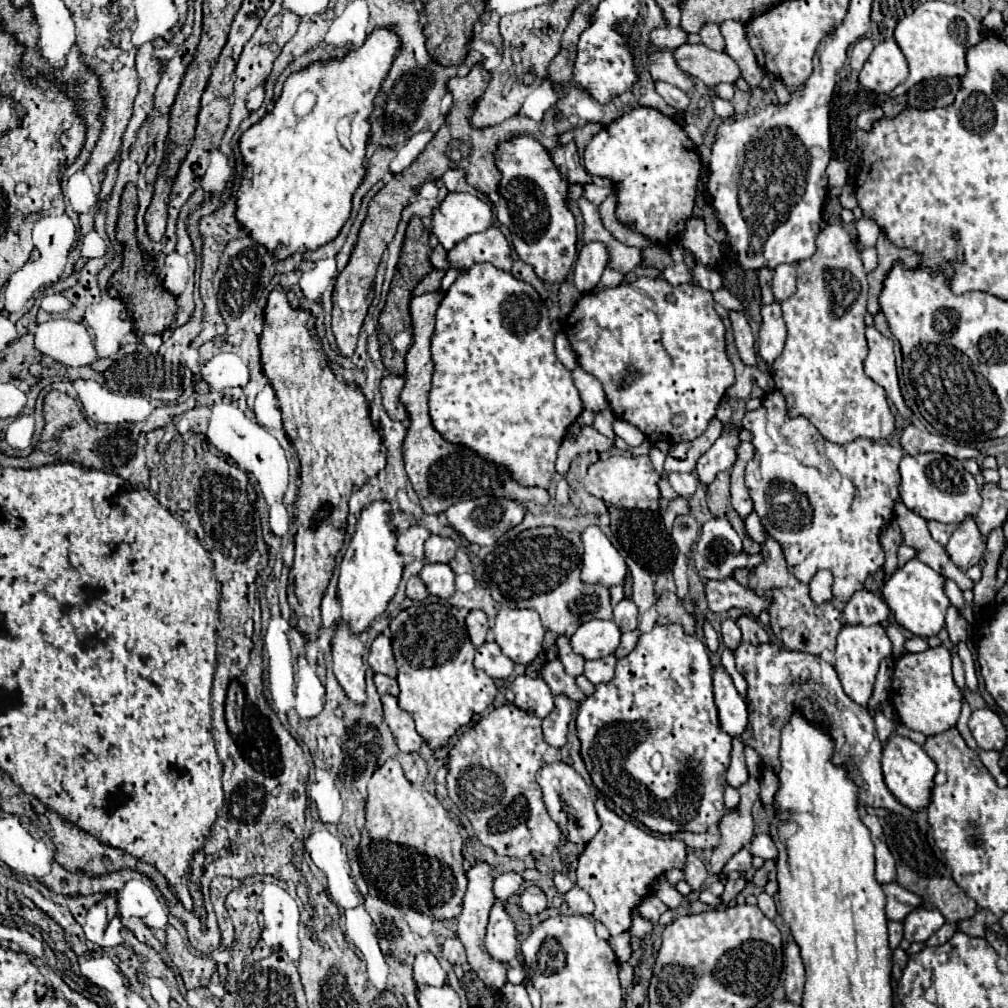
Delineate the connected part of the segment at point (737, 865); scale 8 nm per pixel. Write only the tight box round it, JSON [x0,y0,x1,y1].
[720,848,752,878]

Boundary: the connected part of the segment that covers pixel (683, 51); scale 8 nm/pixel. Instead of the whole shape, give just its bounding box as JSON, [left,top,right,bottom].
[674,44,740,84]

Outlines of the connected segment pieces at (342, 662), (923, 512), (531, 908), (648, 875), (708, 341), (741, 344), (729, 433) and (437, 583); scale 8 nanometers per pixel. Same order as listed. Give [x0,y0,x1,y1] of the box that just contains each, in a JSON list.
[[332,622,366,704],[900,452,982,524],[520,884,548,916],[576,800,686,936],[564,276,734,444],[730,312,758,366],[696,422,742,484],[420,564,456,598]]

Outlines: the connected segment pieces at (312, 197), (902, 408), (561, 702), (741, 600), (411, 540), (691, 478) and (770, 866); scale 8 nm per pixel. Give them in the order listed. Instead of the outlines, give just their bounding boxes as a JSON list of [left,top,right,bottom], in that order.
[[236,26,402,258],[864,326,914,420],[542,696,572,748],[706,578,772,616],[396,526,430,558],[668,472,698,496],[754,860,776,886]]

